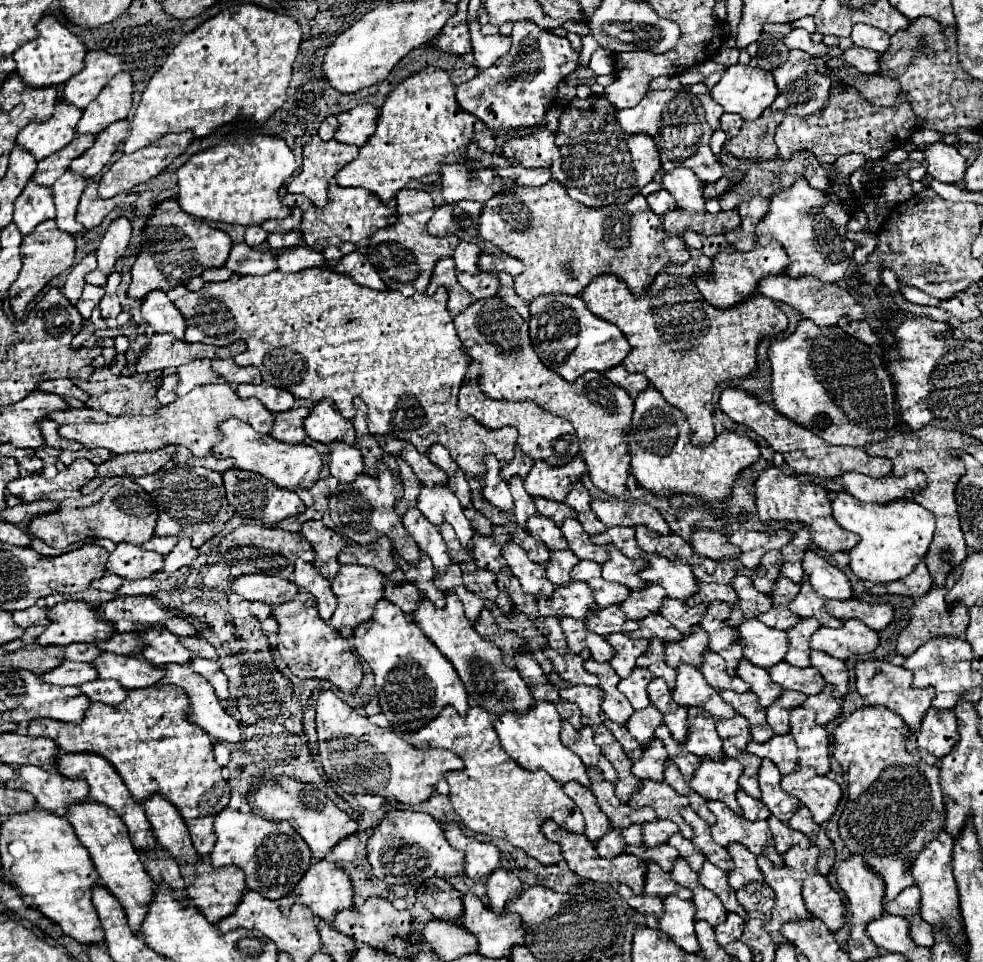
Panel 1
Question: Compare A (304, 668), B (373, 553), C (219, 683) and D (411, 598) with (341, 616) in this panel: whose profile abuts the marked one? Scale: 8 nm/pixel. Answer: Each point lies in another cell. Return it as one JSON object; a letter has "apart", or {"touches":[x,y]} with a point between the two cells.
{"A":{"touches":[332,627]},"B":{"touches":[366,566]},"C":"apart","D":{"touches":[383,587]}}

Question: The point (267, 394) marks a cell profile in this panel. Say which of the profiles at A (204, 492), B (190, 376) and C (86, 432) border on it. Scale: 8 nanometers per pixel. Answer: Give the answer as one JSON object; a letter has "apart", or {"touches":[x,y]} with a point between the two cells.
{"A":"apart","B":"apart","C":{"touches":[253,397]}}

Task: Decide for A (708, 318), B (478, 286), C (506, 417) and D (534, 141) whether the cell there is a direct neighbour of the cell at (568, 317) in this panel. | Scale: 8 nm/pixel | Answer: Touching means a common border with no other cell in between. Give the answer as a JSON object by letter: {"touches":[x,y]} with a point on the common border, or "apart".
{"A":{"touches":[611,323]},"B":"apart","C":"apart","D":"apart"}

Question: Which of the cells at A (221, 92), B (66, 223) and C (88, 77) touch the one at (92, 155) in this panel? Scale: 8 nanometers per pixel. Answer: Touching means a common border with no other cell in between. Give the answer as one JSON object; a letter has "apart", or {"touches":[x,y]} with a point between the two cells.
{"A":{"touches":[128,134]},"B":{"touches":[78,173]},"C":"apart"}

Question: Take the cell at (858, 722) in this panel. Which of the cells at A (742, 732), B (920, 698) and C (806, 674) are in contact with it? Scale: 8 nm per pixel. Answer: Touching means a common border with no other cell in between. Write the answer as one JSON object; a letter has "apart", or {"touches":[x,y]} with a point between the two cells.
{"A":"apart","B":{"touches":[891,711]},"C":"apart"}

